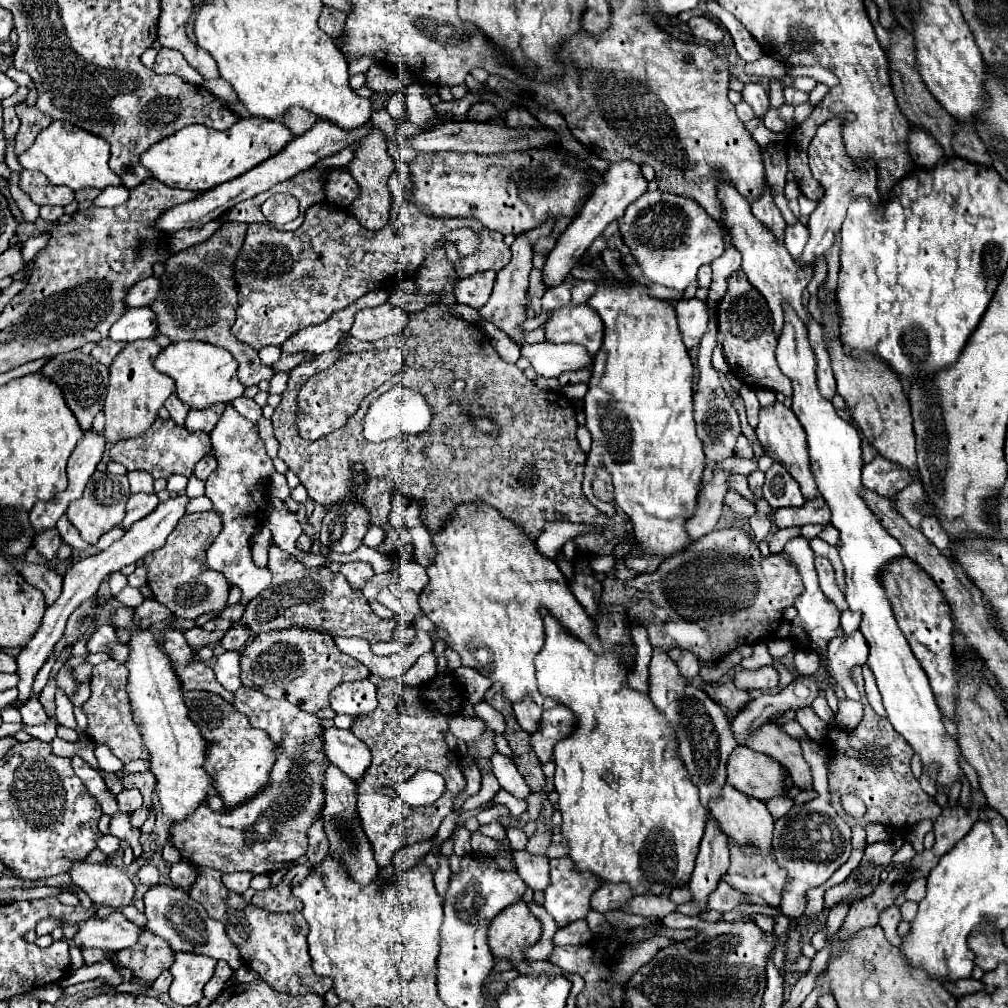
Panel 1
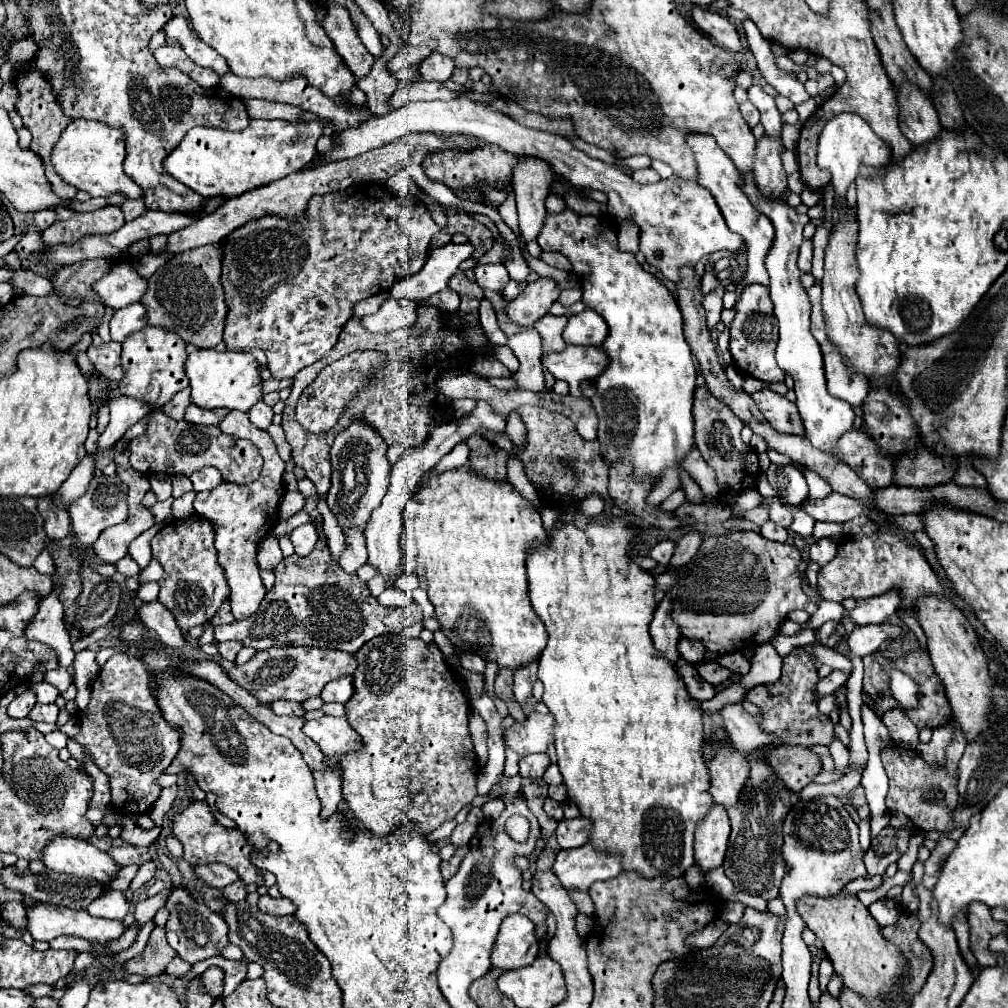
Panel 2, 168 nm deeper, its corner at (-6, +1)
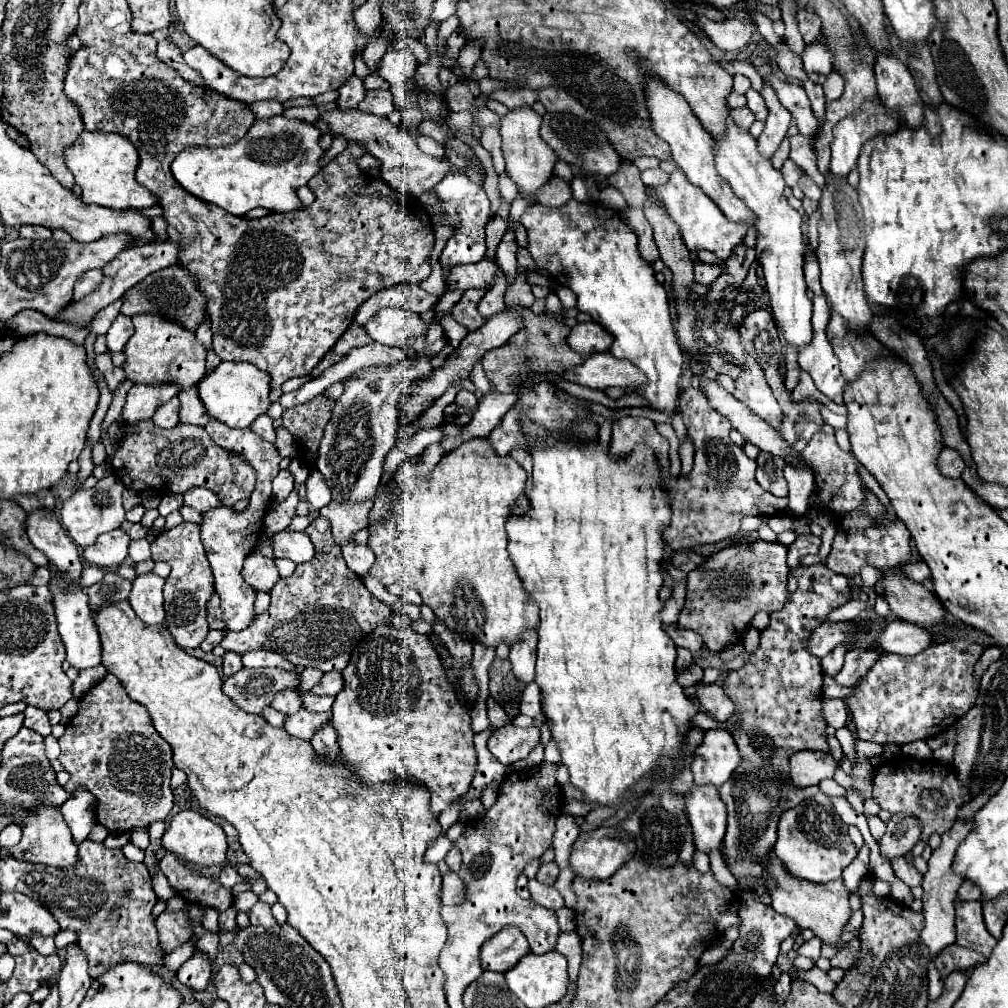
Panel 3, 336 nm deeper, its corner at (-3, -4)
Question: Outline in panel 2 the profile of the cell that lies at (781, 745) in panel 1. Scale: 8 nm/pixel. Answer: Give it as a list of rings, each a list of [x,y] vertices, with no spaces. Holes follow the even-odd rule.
[[[741,703],[725,705],[721,709],[721,717],[723,717],[723,727],[727,729],[733,745],[741,753],[749,753],[749,751],[753,751],[757,747],[773,743],[773,737],[769,737],[769,733],[765,733],[759,727],[759,721],[755,717],[751,717],[741,707]]]

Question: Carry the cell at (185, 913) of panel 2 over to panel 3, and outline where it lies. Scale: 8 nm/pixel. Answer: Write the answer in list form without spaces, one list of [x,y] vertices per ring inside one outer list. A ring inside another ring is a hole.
[[[194,946],[194,954],[180,966],[176,976],[182,984],[186,984],[194,990],[204,990],[212,976],[212,966],[210,966],[208,956]]]

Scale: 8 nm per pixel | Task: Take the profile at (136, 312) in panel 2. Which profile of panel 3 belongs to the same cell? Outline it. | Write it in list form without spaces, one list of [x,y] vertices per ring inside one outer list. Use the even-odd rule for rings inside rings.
[[[118,314],[116,320],[112,322],[108,334],[106,334],[108,350],[110,350],[110,352],[122,352],[132,334],[134,334],[132,318],[130,318],[130,316],[124,316],[124,314]]]

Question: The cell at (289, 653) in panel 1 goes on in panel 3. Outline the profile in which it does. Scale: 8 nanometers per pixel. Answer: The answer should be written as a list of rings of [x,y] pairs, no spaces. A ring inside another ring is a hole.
[[[242,668],[224,680],[222,690],[246,712],[260,714],[272,704],[278,690],[296,690],[300,682],[300,672],[290,672],[282,668]]]

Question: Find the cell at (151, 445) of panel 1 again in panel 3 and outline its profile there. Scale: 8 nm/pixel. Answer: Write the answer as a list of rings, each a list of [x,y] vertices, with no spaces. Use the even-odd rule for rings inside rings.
[[[152,420],[146,422],[138,422],[138,424],[128,424],[126,426],[126,436],[122,438],[114,458],[110,460],[110,466],[114,470],[114,476],[128,488],[134,492],[144,492],[148,488],[152,490],[160,490],[166,488],[170,492],[186,492],[192,486],[206,486],[210,490],[214,490],[220,498],[222,504],[226,506],[234,506],[240,500],[250,498],[254,484],[256,484],[256,474],[254,468],[238,454],[222,450],[218,444],[214,444],[214,440],[206,434],[206,430],[202,426],[190,426],[190,424],[178,424],[174,428],[158,428],[154,426]]]

